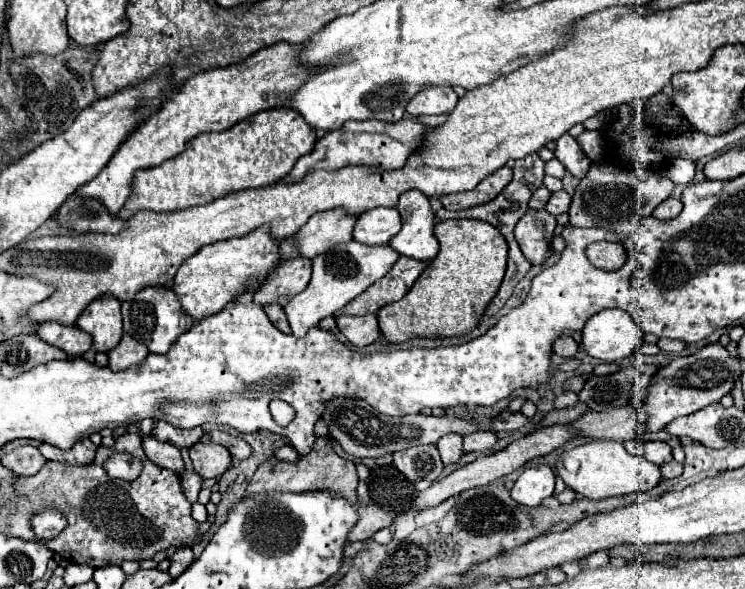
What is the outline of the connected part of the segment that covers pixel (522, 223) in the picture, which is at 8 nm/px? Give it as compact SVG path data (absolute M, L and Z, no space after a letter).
M529 210L515 226L515 240L531 264L543 264L551 254L555 216L547 210Z

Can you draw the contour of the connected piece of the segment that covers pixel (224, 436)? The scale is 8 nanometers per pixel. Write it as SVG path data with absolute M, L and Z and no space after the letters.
M209 430L203 434L201 442L215 442L215 444L221 444L225 446L231 454L235 454L239 460L245 460L251 456L251 446L239 438L239 436L231 436L227 432L221 432L221 430Z

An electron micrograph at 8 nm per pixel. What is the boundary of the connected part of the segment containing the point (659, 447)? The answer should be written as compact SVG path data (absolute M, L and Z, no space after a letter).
M645 442L645 458L657 466L667 464L673 460L671 446L667 442Z

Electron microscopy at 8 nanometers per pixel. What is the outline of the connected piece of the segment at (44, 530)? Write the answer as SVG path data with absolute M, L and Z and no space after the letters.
M45 506L43 510L39 510L31 516L31 528L33 528L37 540L55 538L57 534L63 532L65 526L67 526L67 518L55 506Z

